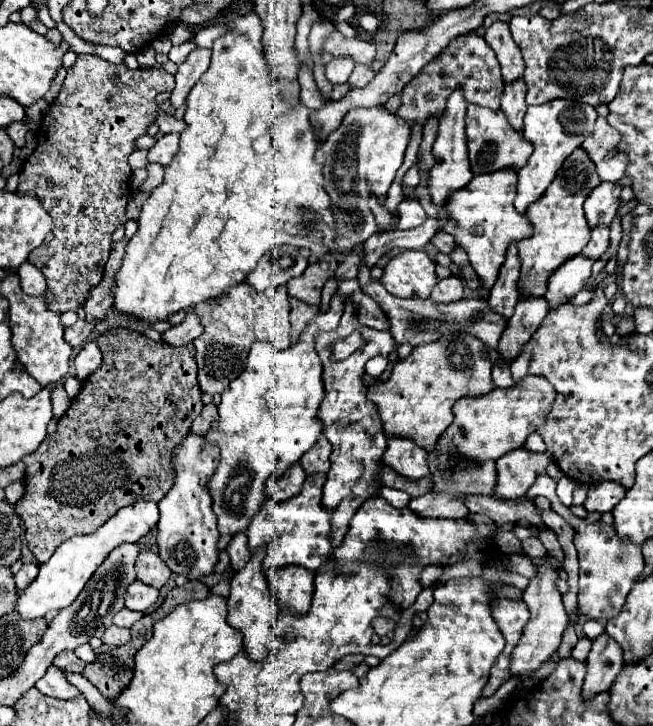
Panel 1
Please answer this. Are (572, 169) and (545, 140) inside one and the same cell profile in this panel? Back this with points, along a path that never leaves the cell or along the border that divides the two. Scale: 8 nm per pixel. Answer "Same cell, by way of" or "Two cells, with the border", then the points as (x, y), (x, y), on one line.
Two cells, with the border (526, 213), (531, 204), (538, 202), (539, 198), (543, 197), (547, 188), (554, 182), (555, 176), (559, 173), (566, 159), (577, 148), (581, 147)

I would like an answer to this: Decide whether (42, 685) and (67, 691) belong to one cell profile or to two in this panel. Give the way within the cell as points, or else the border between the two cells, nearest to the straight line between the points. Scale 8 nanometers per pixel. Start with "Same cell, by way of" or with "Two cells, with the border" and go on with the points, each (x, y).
Same cell, by way of (56, 693)

